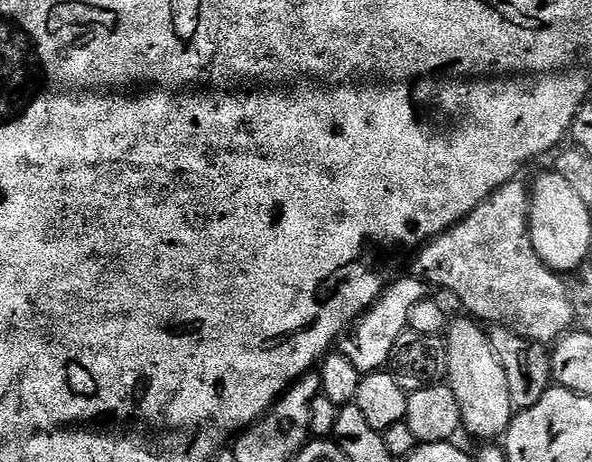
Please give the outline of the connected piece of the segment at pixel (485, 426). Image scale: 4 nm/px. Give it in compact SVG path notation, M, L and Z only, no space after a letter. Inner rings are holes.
M470 317L462 318L455 318L444 335L448 349L445 382L456 397L456 405L460 405L464 431L478 439L486 439L482 441L494 441L497 435L498 438L505 436L516 411L510 403L508 378L483 324Z

